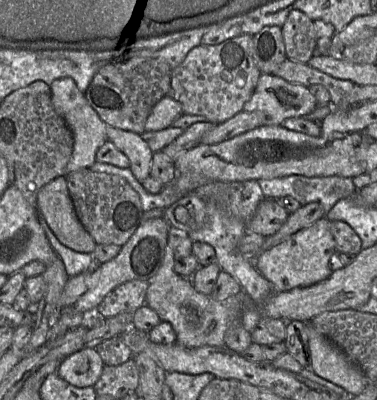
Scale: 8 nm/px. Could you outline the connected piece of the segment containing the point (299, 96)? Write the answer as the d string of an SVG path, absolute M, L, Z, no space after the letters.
M262 73L243 110L257 114L262 126L275 126L288 118L306 116L317 106L308 87Z

